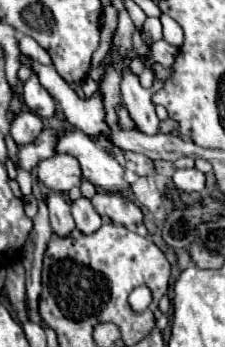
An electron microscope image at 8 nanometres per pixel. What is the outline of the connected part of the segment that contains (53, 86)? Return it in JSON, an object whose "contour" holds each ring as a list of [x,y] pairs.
{"contour":[[[20,53],[18,55],[18,59],[20,59],[20,65],[26,65],[26,67],[30,67],[32,71],[34,71],[34,75],[38,75],[38,81],[40,81],[40,85],[52,95],[52,99],[58,103],[58,107],[62,109],[62,113],[64,113],[64,117],[66,117],[66,121],[70,123],[70,125],[74,125],[74,129],[78,129],[78,131],[82,131],[84,135],[88,135],[88,137],[92,137],[98,145],[102,145],[110,155],[116,155],[116,153],[122,153],[122,149],[118,149],[118,145],[114,145],[112,141],[110,141],[110,127],[108,127],[108,123],[106,123],[106,111],[104,111],[104,97],[102,97],[102,91],[100,91],[100,85],[98,85],[98,91],[90,97],[90,99],[86,99],[86,97],[80,97],[60,75],[58,75],[58,71],[52,67],[52,65],[42,65],[42,63],[38,63],[38,61],[34,61],[34,59],[30,59],[30,57],[26,57],[24,53]]]}

